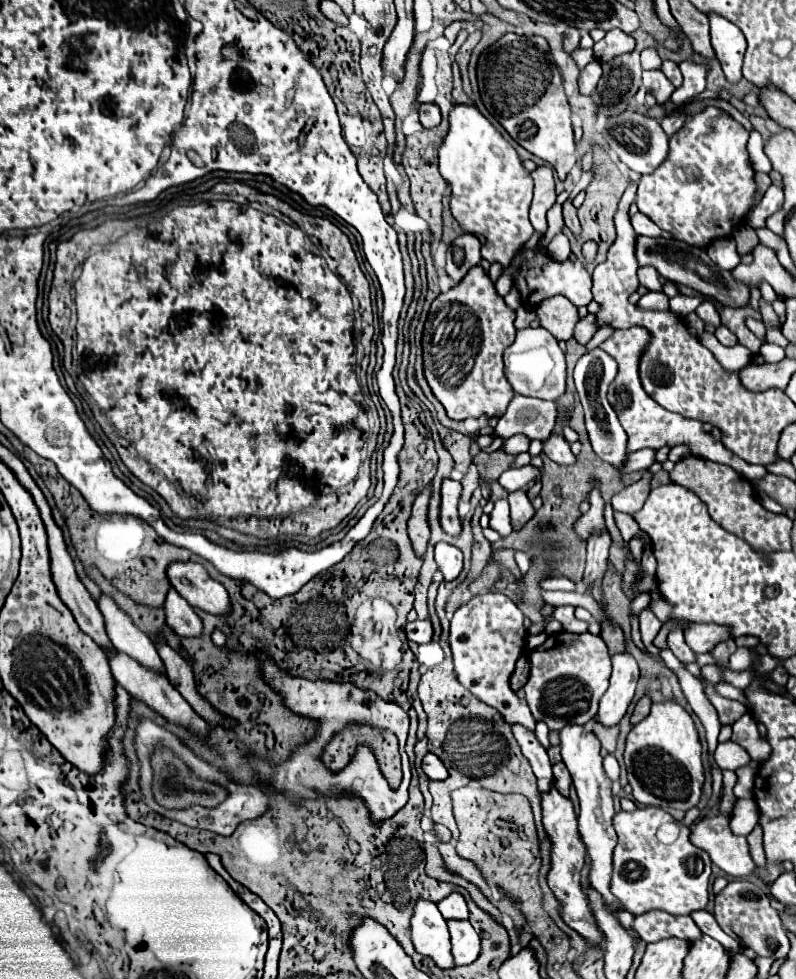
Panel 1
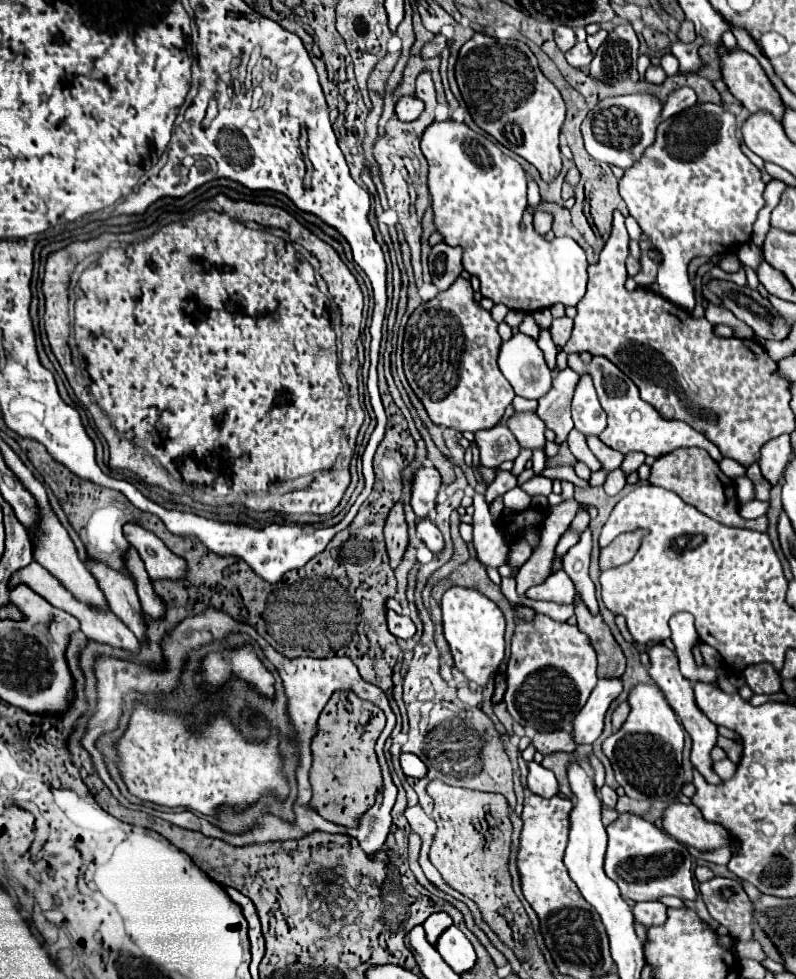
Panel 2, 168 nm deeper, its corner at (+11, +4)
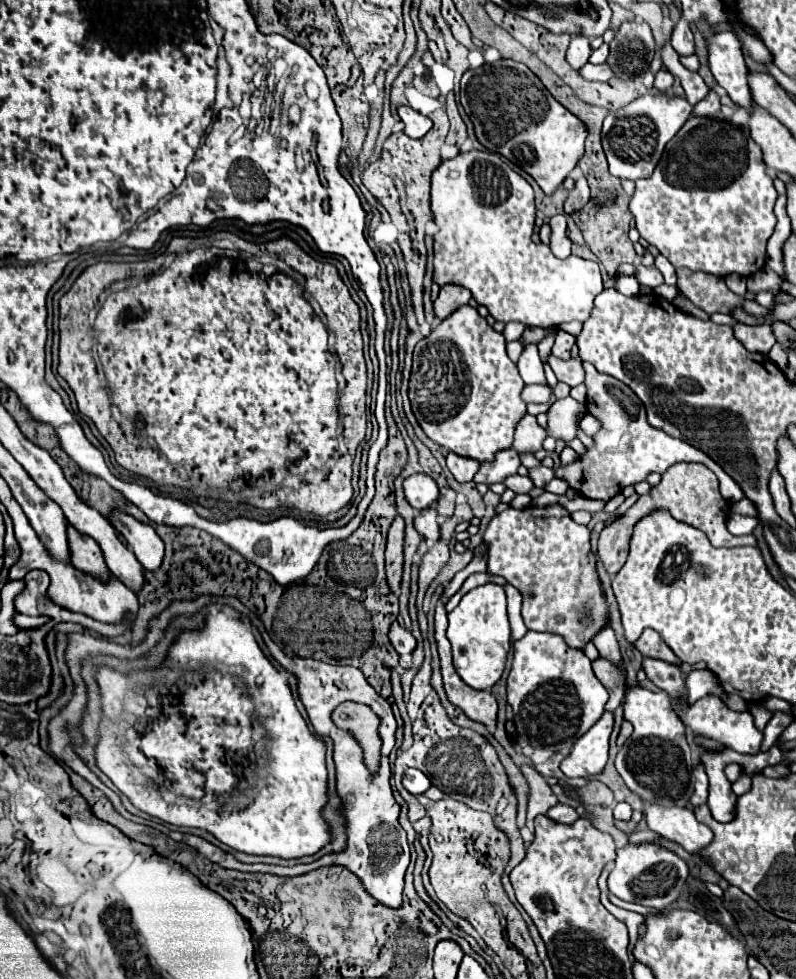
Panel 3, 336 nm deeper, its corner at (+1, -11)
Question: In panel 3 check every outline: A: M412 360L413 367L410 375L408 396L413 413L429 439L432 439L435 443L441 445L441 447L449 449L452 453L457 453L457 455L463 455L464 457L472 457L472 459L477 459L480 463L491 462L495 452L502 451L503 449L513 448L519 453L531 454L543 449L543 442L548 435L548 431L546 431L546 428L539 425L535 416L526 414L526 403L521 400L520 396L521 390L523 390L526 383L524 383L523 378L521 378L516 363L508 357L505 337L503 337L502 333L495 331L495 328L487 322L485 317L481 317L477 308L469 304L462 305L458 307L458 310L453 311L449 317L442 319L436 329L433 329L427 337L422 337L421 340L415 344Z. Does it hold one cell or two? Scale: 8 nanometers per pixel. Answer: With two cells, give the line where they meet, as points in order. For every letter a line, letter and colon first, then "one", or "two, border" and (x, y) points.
A: two, border (526, 414), (514, 429), (512, 447)

